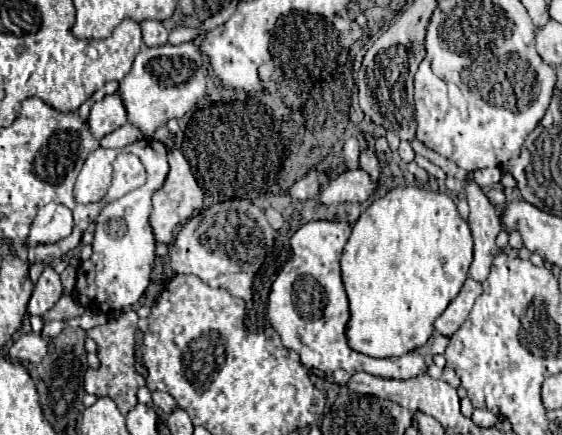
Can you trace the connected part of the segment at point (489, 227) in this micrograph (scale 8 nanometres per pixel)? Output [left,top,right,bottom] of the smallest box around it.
[466,178,502,282]

